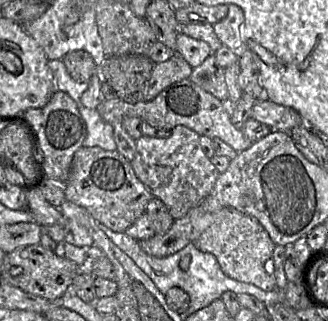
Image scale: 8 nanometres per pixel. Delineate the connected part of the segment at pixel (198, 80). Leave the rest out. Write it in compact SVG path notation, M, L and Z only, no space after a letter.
M213 54L192 70L189 80L220 101L228 101L225 69L217 65Z

